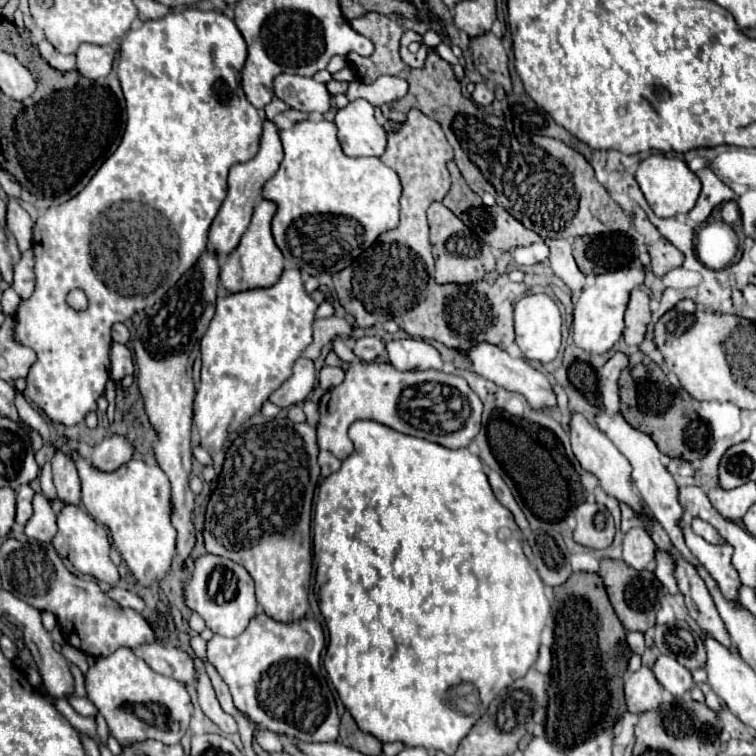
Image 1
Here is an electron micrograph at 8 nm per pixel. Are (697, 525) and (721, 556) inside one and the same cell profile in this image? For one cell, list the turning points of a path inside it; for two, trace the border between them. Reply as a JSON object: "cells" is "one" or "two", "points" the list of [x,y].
{"cells":"two","points":[[689,522],[691,530],[693,530],[693,532],[697,534],[697,536],[701,536],[703,540],[709,542],[709,544],[723,545],[726,543]]}

